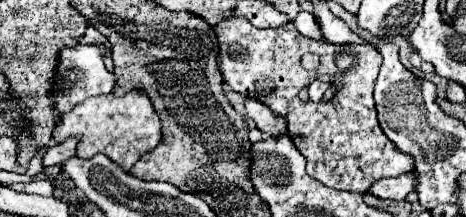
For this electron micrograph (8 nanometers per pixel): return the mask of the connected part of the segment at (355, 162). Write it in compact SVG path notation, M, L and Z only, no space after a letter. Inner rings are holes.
M230 16L228 20L222 20L218 26L214 26L216 38L218 38L218 68L224 76L224 82L244 98L256 98L262 104L266 104L274 114L286 118L288 132L300 154L306 158L306 170L312 178L320 180L322 184L328 184L336 190L352 190L352 192L368 192L368 188L385 177L396 177L402 173L408 173L414 167L412 156L400 152L394 148L387 136L380 128L373 97L374 82L382 64L382 56L372 46L360 46L360 44L330 44L326 40L312 40L308 36L302 36L294 26L282 26L276 30L258 30L254 28L248 18L244 16ZM304 52L314 52L320 56L320 68L315 71L302 68L300 60ZM340 54L354 54L356 62L352 68L340 70L336 66L336 58ZM323 74L328 74L332 80L332 88L336 90L334 98L322 104L314 102L302 102L298 98L298 92L308 86L313 80Z

